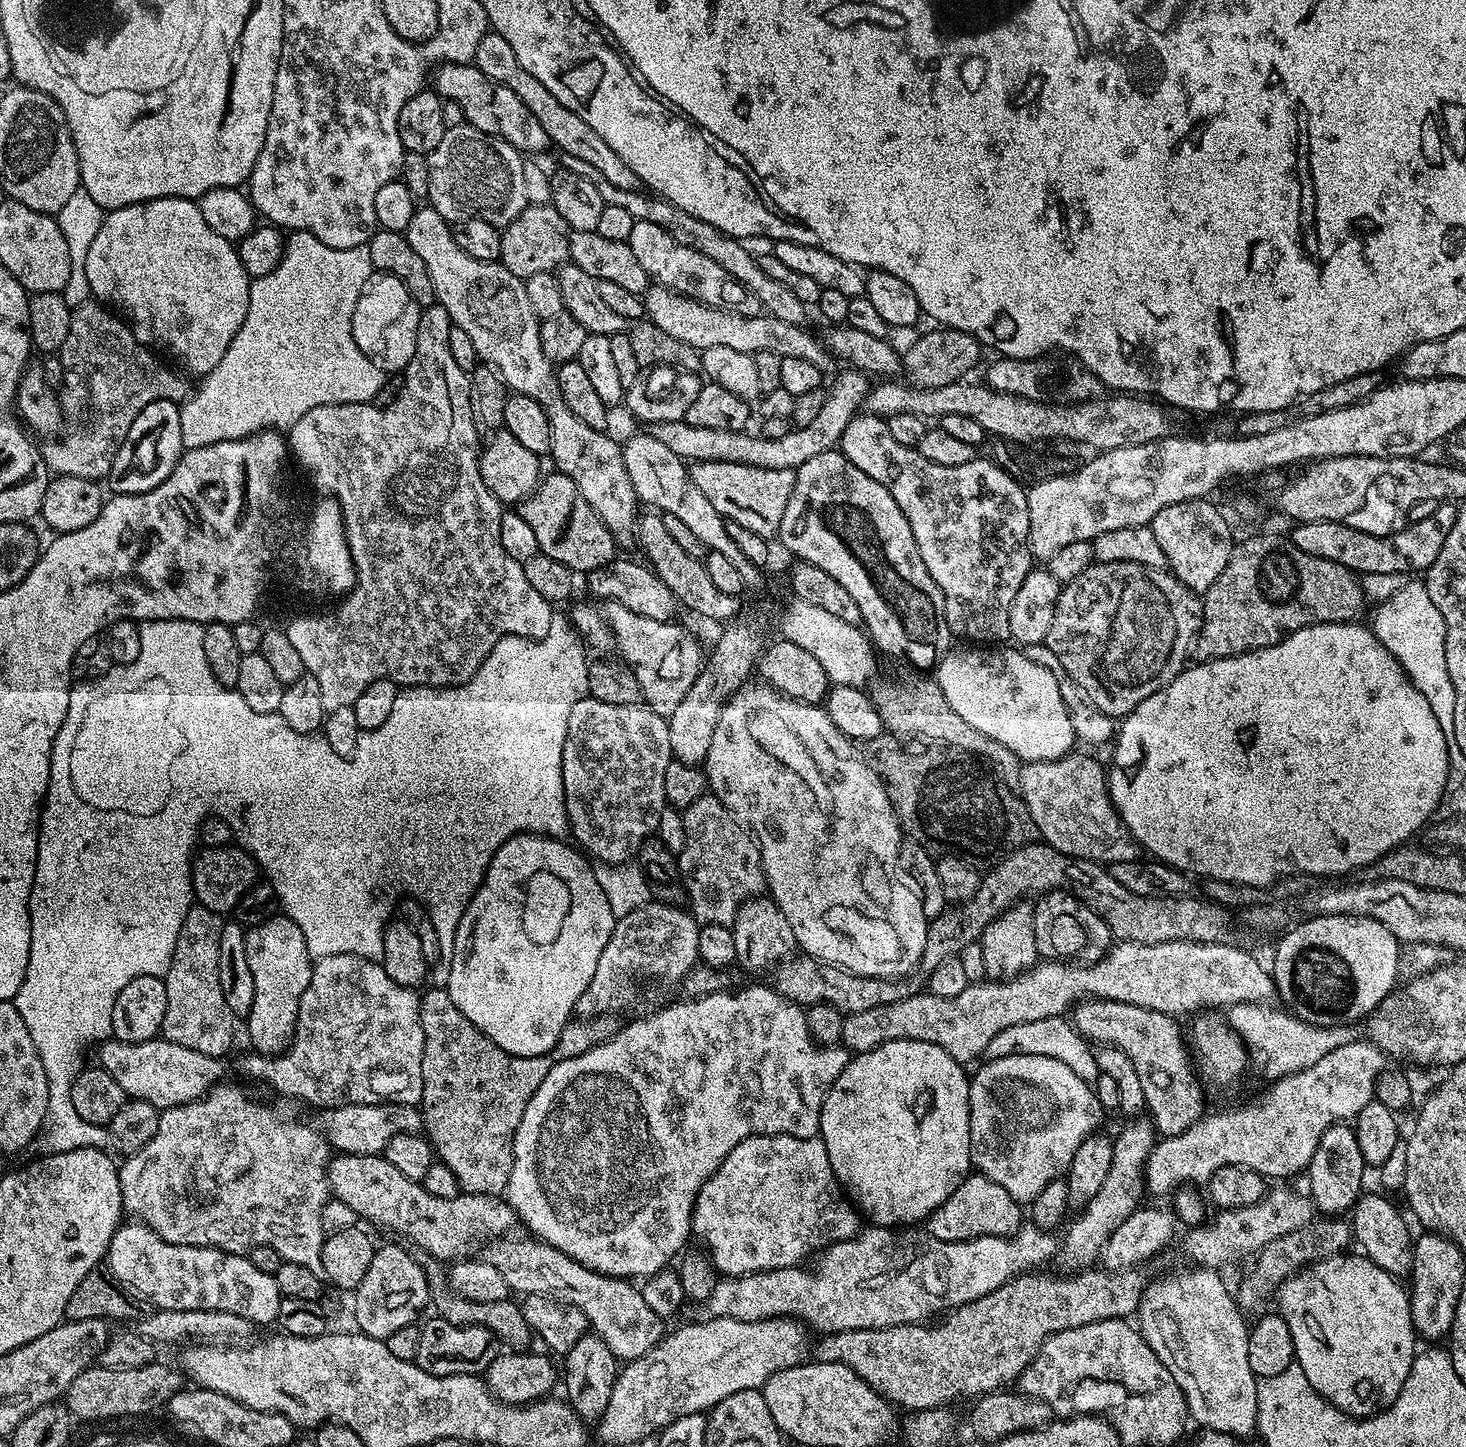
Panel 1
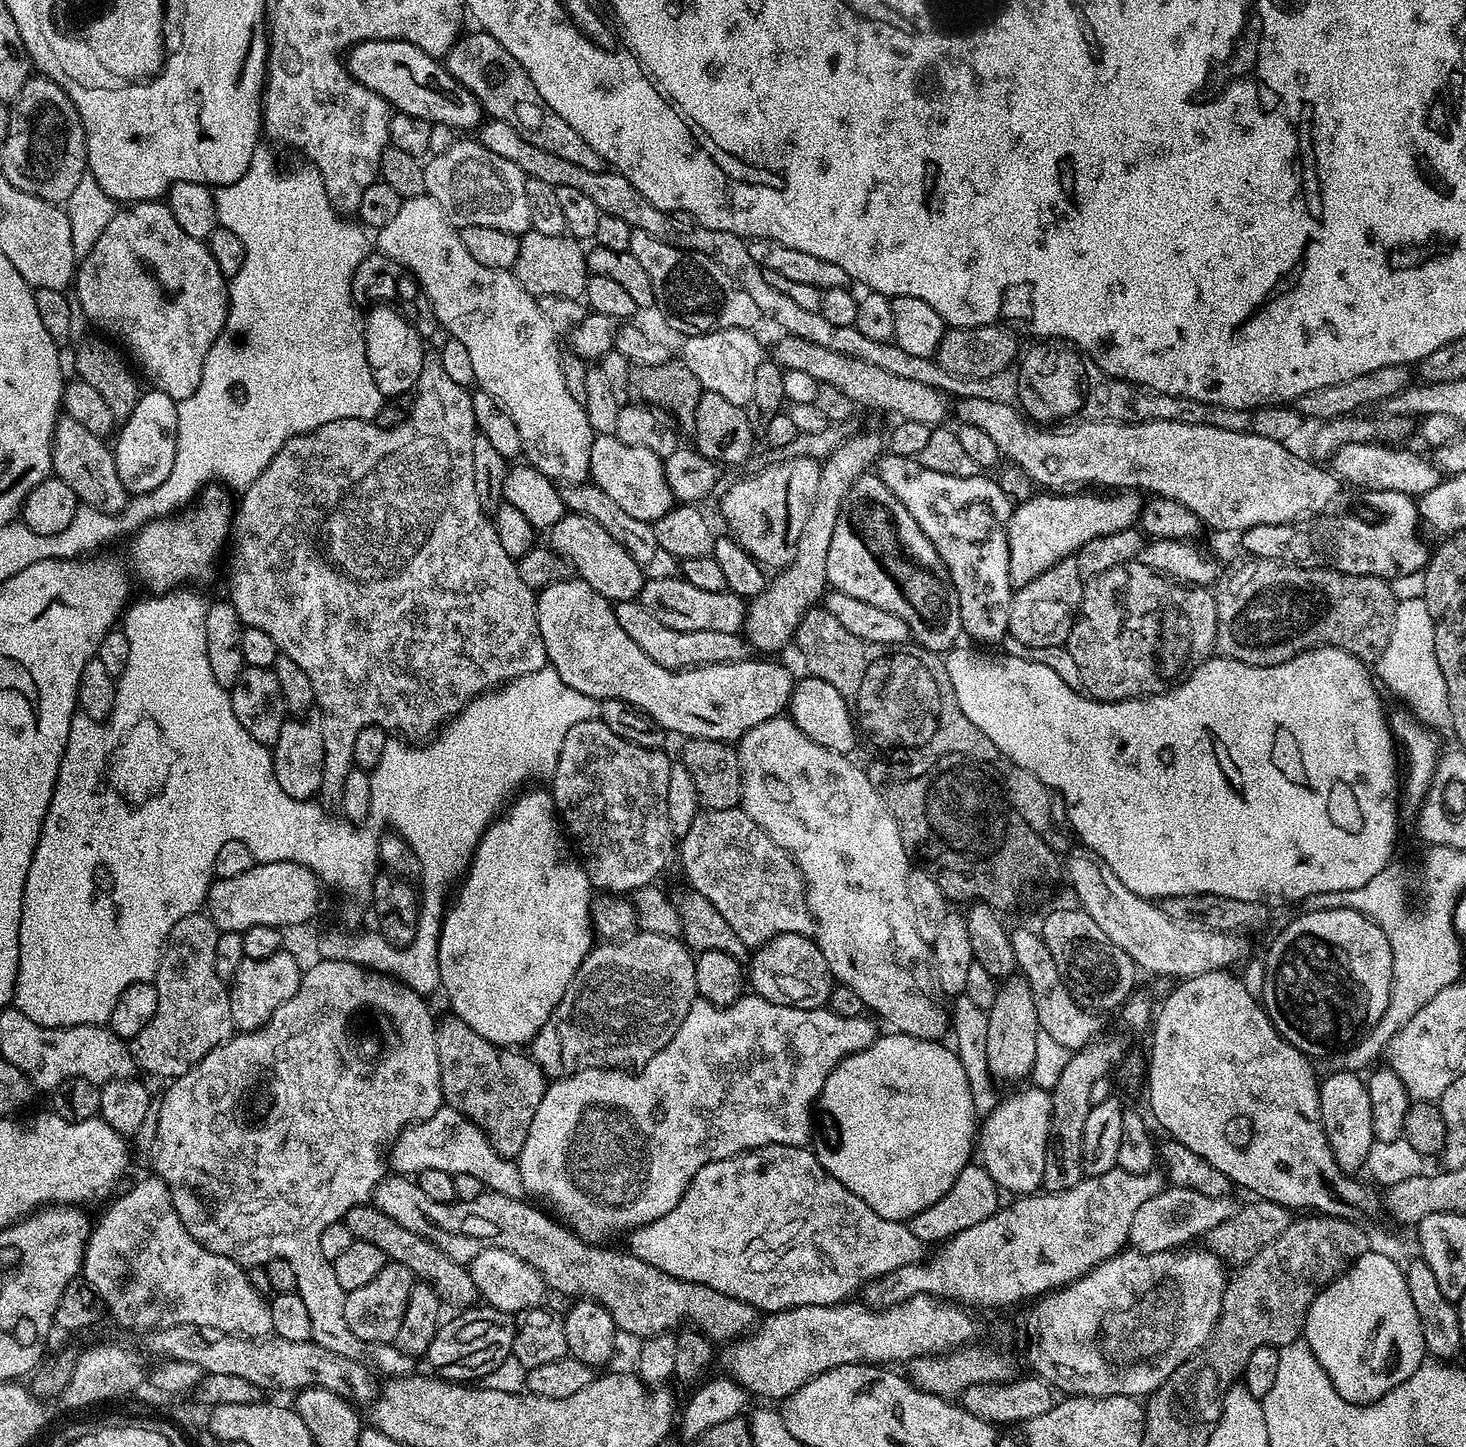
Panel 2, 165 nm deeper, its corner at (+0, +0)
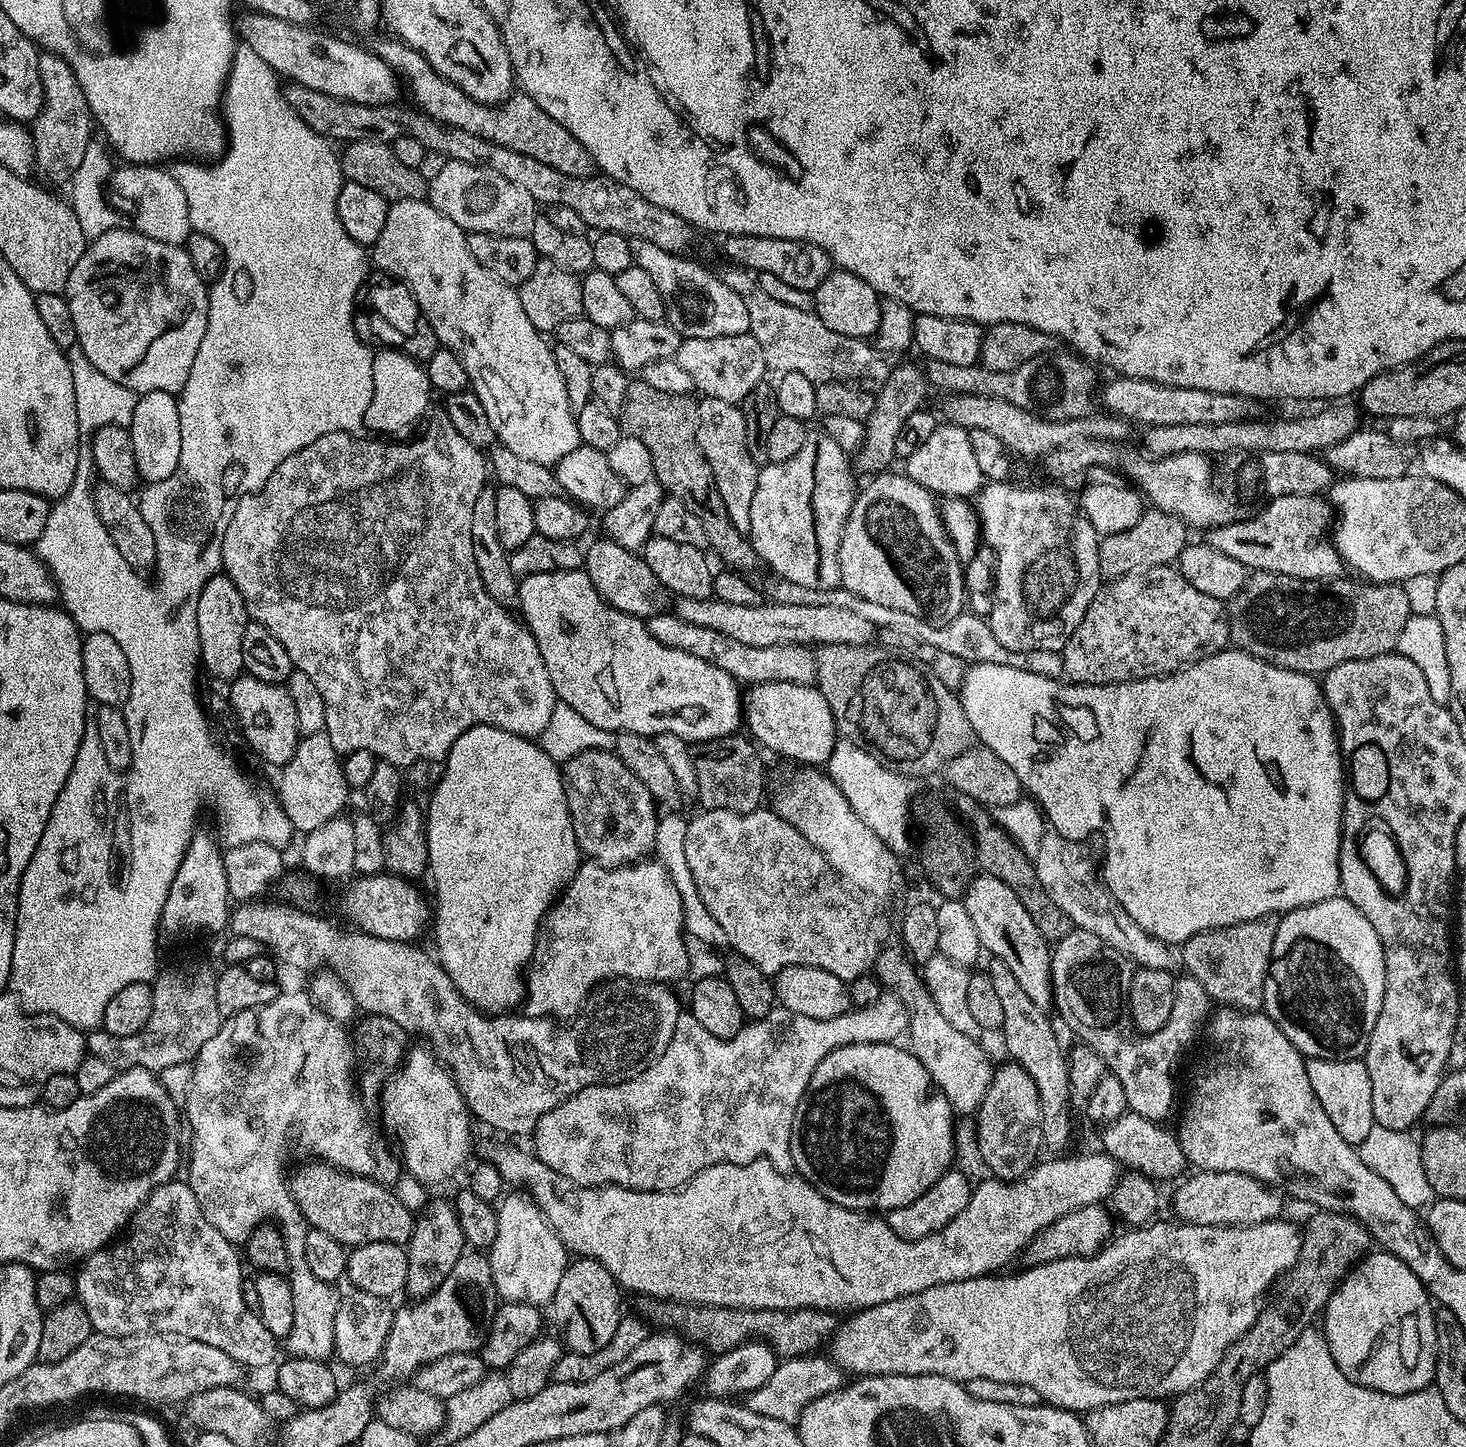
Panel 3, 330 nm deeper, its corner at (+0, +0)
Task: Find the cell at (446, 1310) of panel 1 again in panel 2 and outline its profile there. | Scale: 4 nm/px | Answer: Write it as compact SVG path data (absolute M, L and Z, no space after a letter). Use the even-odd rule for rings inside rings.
M365 1202L354 1205L345 1214L342 1223L350 1230L353 1240L371 1242L372 1245L378 1246L378 1250L388 1255L389 1261L406 1266L417 1281L430 1285L440 1295L441 1301L447 1307L449 1304L452 1310L463 1310L477 1303L478 1293L474 1286L474 1278L465 1265L454 1262L449 1256L442 1254L438 1246L414 1234L414 1230L406 1230L406 1226L398 1226L398 1222L390 1219L389 1215L382 1214L382 1210L378 1210L375 1203Z

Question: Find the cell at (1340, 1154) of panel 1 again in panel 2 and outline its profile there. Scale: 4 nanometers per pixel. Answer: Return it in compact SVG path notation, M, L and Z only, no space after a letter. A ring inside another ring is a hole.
M1343 1070L1329 1071L1329 1076L1319 1081L1320 1086L1320 1117L1324 1133L1328 1139L1328 1145L1332 1147L1334 1158L1343 1172L1349 1174L1359 1173L1365 1167L1367 1155L1373 1144L1372 1123L1370 1122L1370 1094L1368 1093L1367 1083L1354 1072Z

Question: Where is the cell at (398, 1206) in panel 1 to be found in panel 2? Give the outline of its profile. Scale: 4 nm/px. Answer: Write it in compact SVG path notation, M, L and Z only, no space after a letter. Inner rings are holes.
M399 1174L385 1175L384 1181L377 1186L374 1193L374 1203L378 1210L382 1210L382 1214L389 1215L390 1219L394 1222L398 1222L398 1226L406 1226L406 1230L414 1230L414 1234L418 1234L422 1238L429 1240L434 1246L438 1246L438 1250L442 1250L442 1254L446 1254L454 1262L467 1266L472 1263L474 1258L478 1258L478 1254L482 1254L482 1250L490 1250L491 1248L497 1248L498 1250L510 1250L518 1258L522 1258L527 1262L527 1264L534 1266L534 1270L538 1270L542 1273L544 1283L549 1289L551 1289L551 1291L553 1288L556 1292L565 1292L566 1295L572 1296L571 1298L593 1300L602 1306L606 1306L606 1310L610 1310L610 1318L614 1318L617 1329L619 1329L623 1335L625 1332L628 1336L640 1336L639 1338L657 1336L663 1332L672 1332L673 1330L679 1329L681 1326L684 1326L679 1326L679 1324L684 1324L687 1320L693 1320L693 1322L696 1323L693 1325L695 1325L699 1331L703 1332L709 1340L713 1342L719 1342L719 1340L724 1340L723 1342L731 1342L733 1340L739 1340L741 1336L751 1332L754 1325L757 1323L758 1310L754 1306L750 1306L738 1298L730 1298L730 1294L722 1294L718 1290L710 1290L710 1286L702 1286L701 1284L695 1284L694 1282L686 1282L685 1280L674 1278L670 1274L666 1274L662 1270L658 1270L654 1266L650 1266L650 1262L642 1262L642 1258L632 1255L632 1253L627 1250L621 1250L621 1252L619 1252L616 1248L600 1248L604 1246L601 1246L599 1243L591 1240L586 1240L582 1236L577 1236L567 1224L561 1222L559 1219L553 1218L547 1211L544 1211L545 1213L539 1212L539 1210L535 1208L535 1206L537 1207L535 1203L532 1203L532 1205L527 1204L527 1202L532 1203L524 1198L515 1200L506 1194L498 1194L497 1192L489 1192L487 1190L485 1190L478 1198L474 1198L474 1202L466 1202L465 1200L456 1200L451 1204L447 1204L446 1202L434 1202L434 1198L430 1198L416 1185L415 1179L407 1176L401 1176Z

